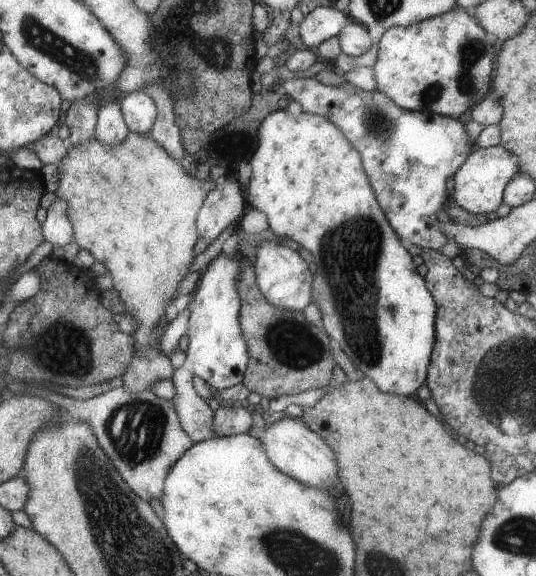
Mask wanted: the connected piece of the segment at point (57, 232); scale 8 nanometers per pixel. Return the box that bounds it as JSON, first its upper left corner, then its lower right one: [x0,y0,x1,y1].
[43,197,73,247]

